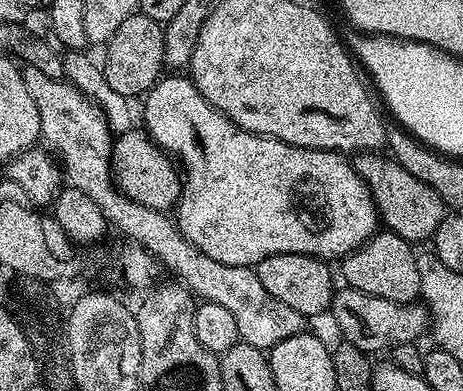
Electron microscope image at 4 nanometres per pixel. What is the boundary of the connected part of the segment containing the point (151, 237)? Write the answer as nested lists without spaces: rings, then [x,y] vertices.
[[[26,65],[22,69],[24,87],[28,87],[28,95],[32,95],[32,103],[36,103],[36,111],[40,111],[41,140],[58,156],[62,169],[66,172],[69,188],[84,191],[96,207],[105,215],[107,222],[114,225],[137,248],[145,249],[163,270],[171,269],[177,280],[190,290],[199,302],[207,301],[225,307],[236,318],[239,338],[245,344],[263,351],[269,351],[280,339],[291,337],[307,328],[307,318],[300,315],[288,303],[280,303],[268,291],[264,291],[264,283],[260,283],[257,272],[244,265],[216,263],[216,259],[208,259],[178,230],[177,224],[170,221],[165,212],[152,207],[144,207],[131,201],[121,192],[110,172],[110,152],[114,147],[114,137],[110,125],[100,107],[69,81],[48,79],[36,67]]]

